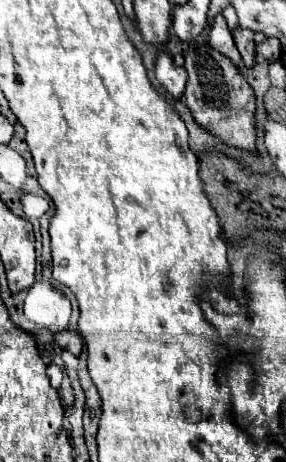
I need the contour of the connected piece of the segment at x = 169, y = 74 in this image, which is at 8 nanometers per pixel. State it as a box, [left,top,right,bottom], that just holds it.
[156,54,186,100]

